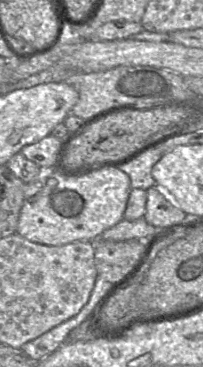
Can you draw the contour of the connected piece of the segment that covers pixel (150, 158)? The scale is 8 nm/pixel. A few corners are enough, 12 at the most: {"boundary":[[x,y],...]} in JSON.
{"boundary":[[156,147],[119,169],[130,177],[131,188],[157,186],[166,198],[171,193],[157,184],[152,167],[162,152]]}

